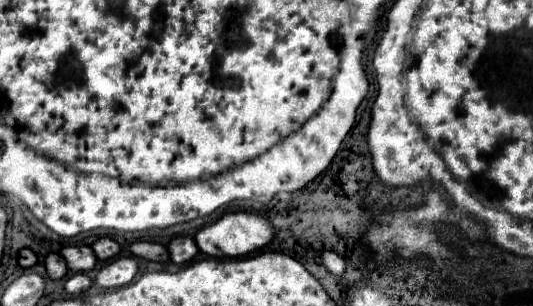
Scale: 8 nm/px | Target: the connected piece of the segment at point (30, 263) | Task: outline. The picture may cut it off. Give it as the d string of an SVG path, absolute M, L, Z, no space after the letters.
M22 249L22 251L20 251L20 255L18 255L18 265L20 265L20 267L24 267L24 269L34 267L34 265L36 265L36 261L38 261L38 257L36 257L36 253L34 253L34 251L30 251L30 249Z

